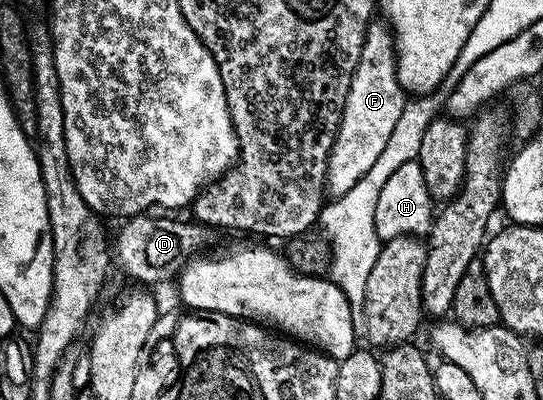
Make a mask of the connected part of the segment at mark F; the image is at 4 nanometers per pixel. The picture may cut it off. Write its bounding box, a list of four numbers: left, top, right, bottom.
[326,23,405,197]

